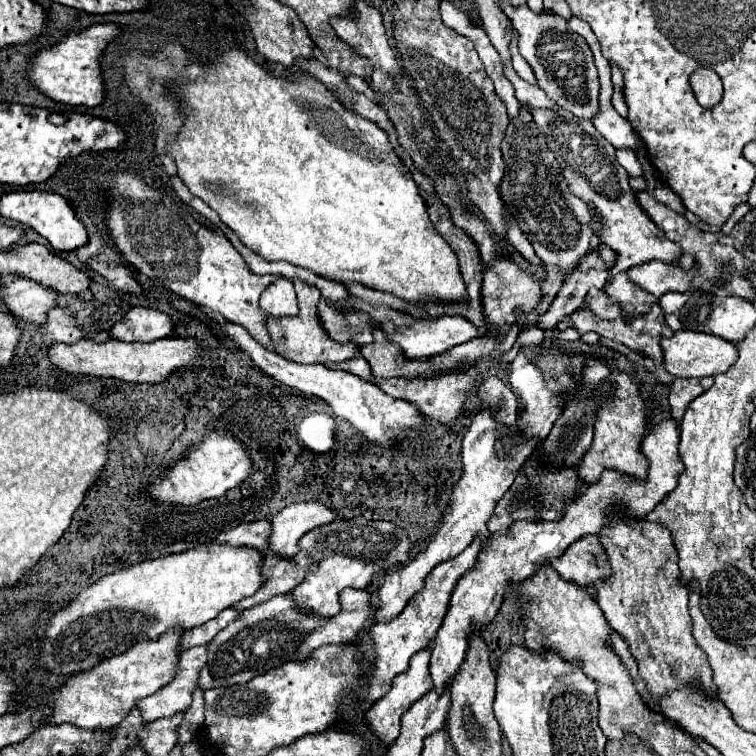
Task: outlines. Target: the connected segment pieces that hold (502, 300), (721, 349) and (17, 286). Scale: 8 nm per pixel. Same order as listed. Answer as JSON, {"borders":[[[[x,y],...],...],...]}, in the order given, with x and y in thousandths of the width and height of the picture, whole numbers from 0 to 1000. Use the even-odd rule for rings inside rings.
{"borders":[[[[655,344],[647,357],[639,360],[639,410],[649,431],[663,431],[665,426],[681,429],[684,415],[681,410],[692,410],[694,415],[705,413],[718,399],[718,378],[724,373],[724,357],[718,352],[689,354],[676,344]]],[[[893,439],[890,447],[877,447],[877,471],[880,471],[880,487],[885,495],[896,500],[930,500],[930,497],[948,497],[959,492],[972,476],[975,476],[975,458],[964,450],[948,447],[943,442],[930,439]]],[[[25,368],[1,381],[1,399],[22,418],[57,429],[65,423],[65,407],[73,407],[78,389],[46,370]]]]}

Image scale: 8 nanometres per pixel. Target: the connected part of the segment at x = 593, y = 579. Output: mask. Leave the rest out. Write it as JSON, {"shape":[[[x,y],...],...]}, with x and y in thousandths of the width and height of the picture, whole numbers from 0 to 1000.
{"shape":[[[774,709],[774,714],[763,714],[758,725],[747,730],[747,735],[731,741],[729,746],[742,765],[755,767],[769,780],[790,780],[795,767],[806,767],[808,746],[803,741],[803,730],[795,722],[790,709]]]}

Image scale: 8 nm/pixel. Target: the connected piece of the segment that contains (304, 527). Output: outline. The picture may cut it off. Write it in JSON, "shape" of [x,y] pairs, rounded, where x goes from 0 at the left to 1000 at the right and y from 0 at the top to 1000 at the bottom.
{"shape":[[[409,661],[385,667],[358,685],[361,706],[353,730],[364,730],[369,735],[390,735],[396,730],[396,714],[406,704],[427,693],[438,693],[446,685],[451,683],[427,664]]]}

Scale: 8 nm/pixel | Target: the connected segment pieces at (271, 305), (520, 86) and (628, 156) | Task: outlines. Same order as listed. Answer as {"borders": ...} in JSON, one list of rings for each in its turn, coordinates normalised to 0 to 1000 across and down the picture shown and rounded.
{"borders":[[[[369,368],[361,373],[343,397],[345,410],[353,413],[356,421],[377,421],[393,415],[393,394],[388,384],[388,373]]],[[[676,85],[668,87],[668,101],[676,106],[676,111],[679,111],[679,116],[681,116],[681,127],[684,127],[684,132],[687,132],[689,138],[705,140],[705,143],[737,143],[737,138],[731,138],[731,135],[721,127],[721,122],[716,122],[713,114],[702,114],[702,111],[697,111],[694,106],[689,106],[689,103],[681,98],[681,93],[679,93]]],[[[816,198],[816,214],[832,228],[832,233],[851,233],[851,220],[835,198]]]]}

